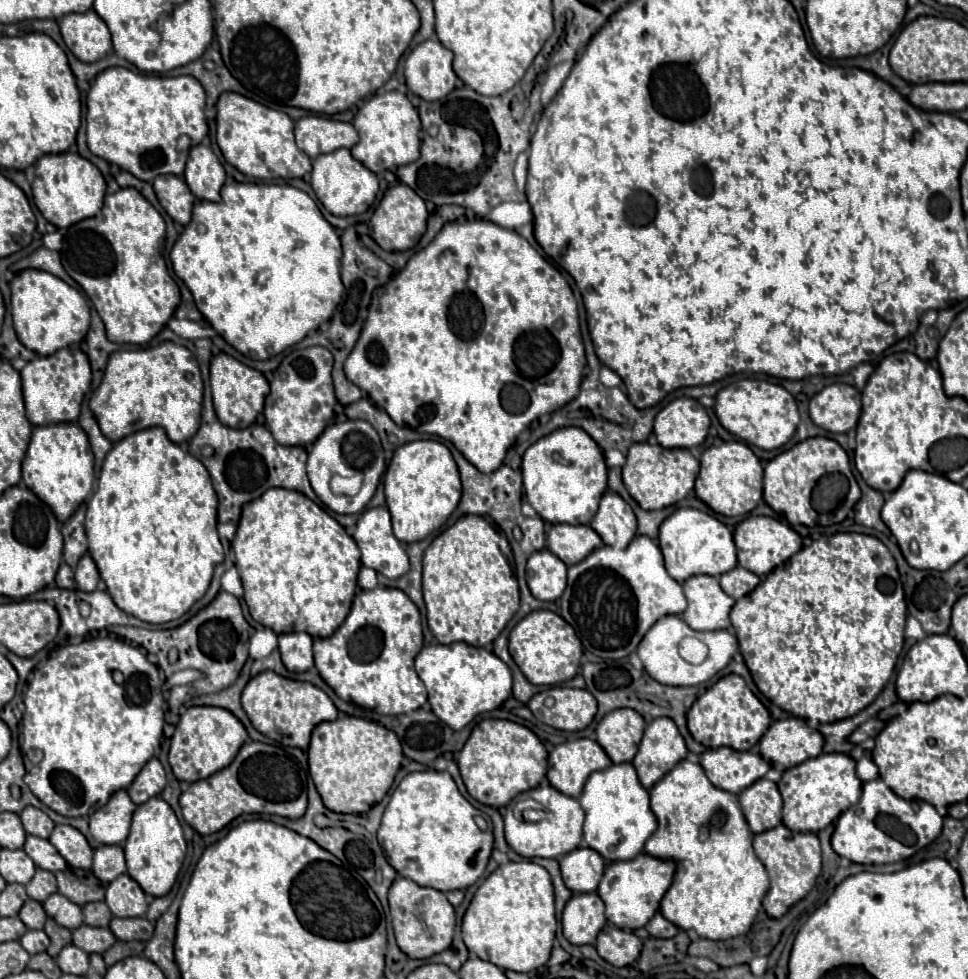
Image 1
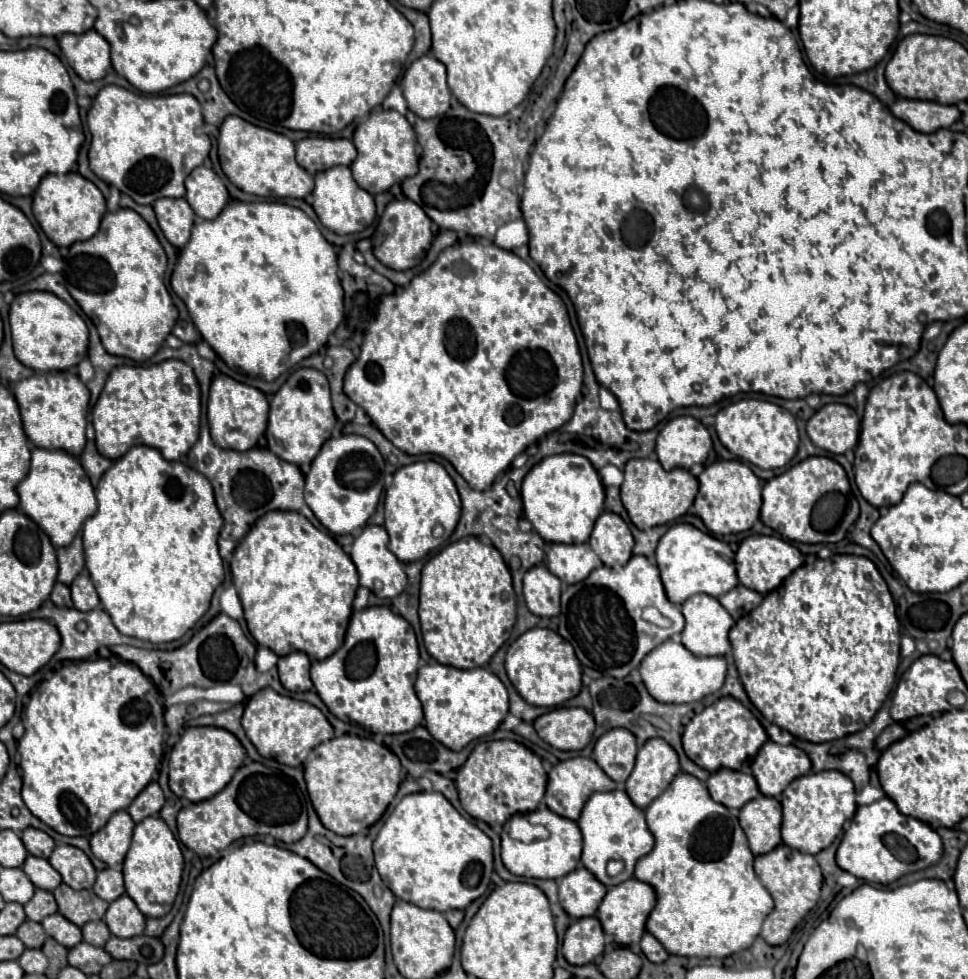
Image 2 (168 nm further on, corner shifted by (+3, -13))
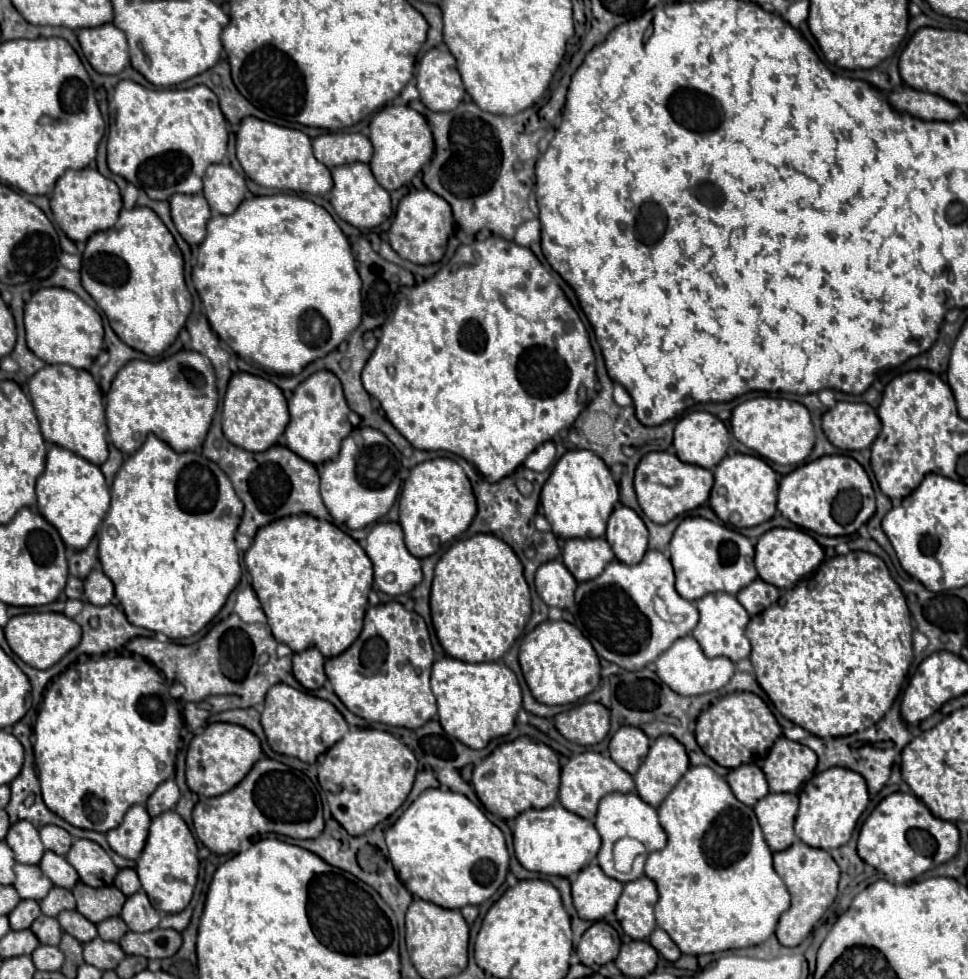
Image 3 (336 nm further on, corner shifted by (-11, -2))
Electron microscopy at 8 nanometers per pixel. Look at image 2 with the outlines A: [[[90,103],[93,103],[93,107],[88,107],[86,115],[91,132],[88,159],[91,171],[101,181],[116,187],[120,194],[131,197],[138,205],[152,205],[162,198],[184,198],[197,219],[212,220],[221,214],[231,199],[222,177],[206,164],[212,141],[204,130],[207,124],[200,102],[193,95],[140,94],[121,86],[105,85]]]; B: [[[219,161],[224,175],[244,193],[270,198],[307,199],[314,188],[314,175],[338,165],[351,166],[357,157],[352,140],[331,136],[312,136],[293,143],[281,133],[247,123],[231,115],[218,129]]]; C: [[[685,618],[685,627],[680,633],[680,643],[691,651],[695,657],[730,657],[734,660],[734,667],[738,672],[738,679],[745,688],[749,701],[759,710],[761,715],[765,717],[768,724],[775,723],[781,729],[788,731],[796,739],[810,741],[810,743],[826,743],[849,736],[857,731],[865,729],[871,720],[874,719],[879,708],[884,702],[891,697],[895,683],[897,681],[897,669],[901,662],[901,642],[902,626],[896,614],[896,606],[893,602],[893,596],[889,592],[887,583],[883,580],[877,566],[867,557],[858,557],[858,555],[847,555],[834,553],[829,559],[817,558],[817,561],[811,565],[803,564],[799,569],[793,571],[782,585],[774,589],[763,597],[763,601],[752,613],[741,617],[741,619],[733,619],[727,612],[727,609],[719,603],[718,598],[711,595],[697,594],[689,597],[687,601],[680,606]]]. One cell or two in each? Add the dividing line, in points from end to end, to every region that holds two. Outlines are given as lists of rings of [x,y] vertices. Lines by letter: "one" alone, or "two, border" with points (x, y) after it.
A: two, border (205, 164), (197, 166), (184, 179), (184, 198)
B: two, border (295, 143), (296, 162), (313, 176)
C: two, border (736, 620), (728, 630), (727, 635), (731, 647), (730, 655)

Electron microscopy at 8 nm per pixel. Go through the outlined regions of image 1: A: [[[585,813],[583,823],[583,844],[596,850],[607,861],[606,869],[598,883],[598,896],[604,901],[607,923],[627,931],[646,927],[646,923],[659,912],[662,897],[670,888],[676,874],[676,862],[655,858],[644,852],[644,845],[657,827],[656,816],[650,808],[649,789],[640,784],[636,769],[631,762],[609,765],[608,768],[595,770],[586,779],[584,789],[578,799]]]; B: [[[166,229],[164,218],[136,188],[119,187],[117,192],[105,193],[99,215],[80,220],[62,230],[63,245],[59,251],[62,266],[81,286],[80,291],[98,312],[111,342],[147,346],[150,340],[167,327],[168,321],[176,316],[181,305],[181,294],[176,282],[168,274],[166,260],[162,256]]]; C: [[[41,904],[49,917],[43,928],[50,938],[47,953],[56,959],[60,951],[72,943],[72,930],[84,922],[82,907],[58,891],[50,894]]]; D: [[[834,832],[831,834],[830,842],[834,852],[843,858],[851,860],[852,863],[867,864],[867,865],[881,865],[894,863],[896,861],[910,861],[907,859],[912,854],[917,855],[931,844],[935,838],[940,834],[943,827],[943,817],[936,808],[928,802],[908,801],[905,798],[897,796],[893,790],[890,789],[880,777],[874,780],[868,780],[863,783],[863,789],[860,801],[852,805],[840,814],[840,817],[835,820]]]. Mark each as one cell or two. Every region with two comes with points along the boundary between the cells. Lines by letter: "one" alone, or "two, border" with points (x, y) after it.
A: two, border (642, 851), (629, 859), (616, 859), (608, 862)
B: one
C: two, border (49, 918), (51, 917), (71, 931)
D: one

